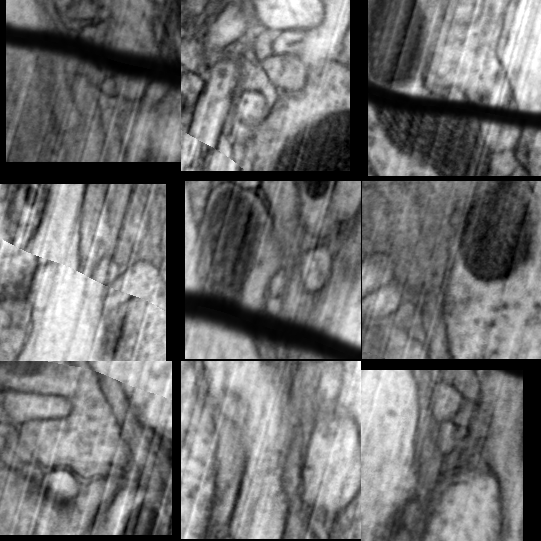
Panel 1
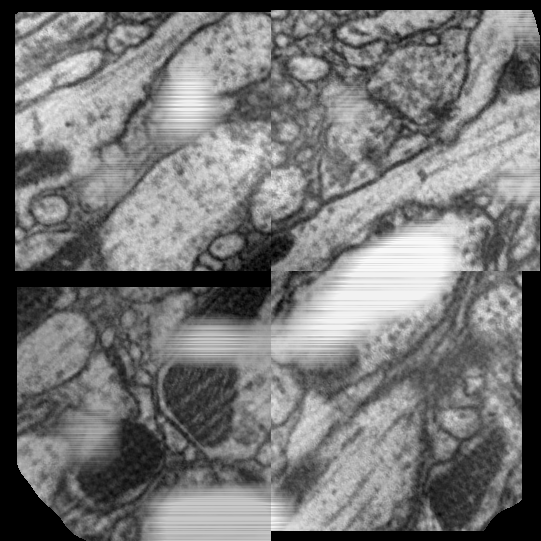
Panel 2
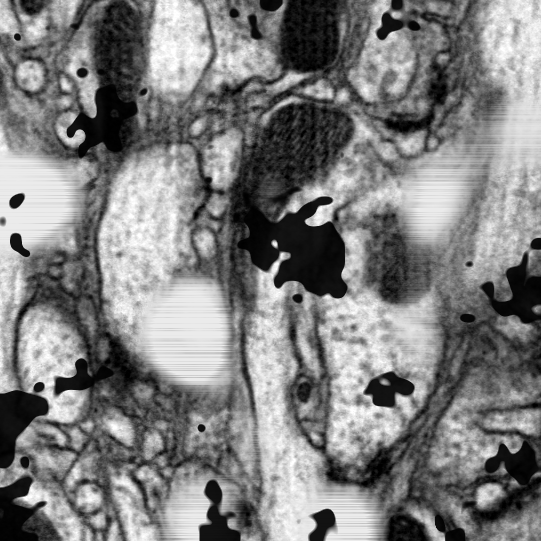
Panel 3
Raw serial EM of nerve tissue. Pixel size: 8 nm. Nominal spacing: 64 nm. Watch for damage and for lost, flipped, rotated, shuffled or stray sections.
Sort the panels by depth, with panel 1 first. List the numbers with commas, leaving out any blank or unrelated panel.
1, 3, 2

